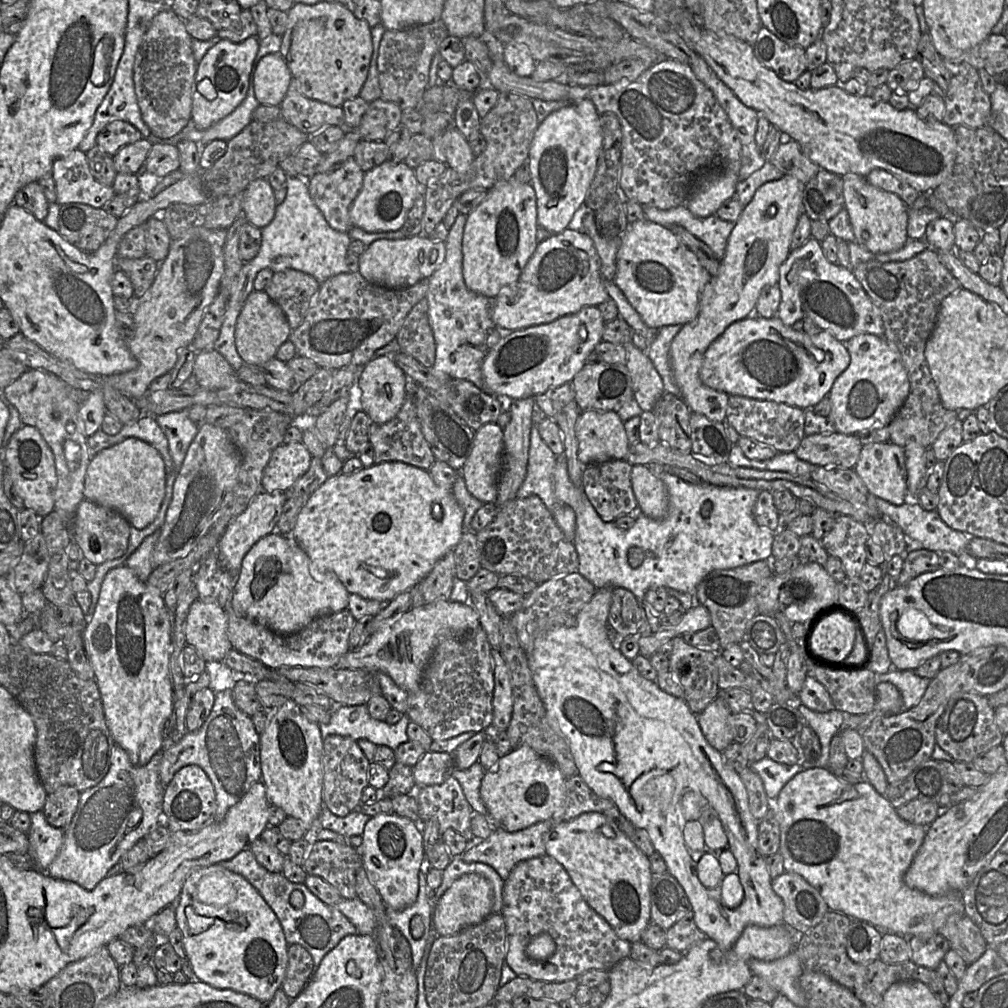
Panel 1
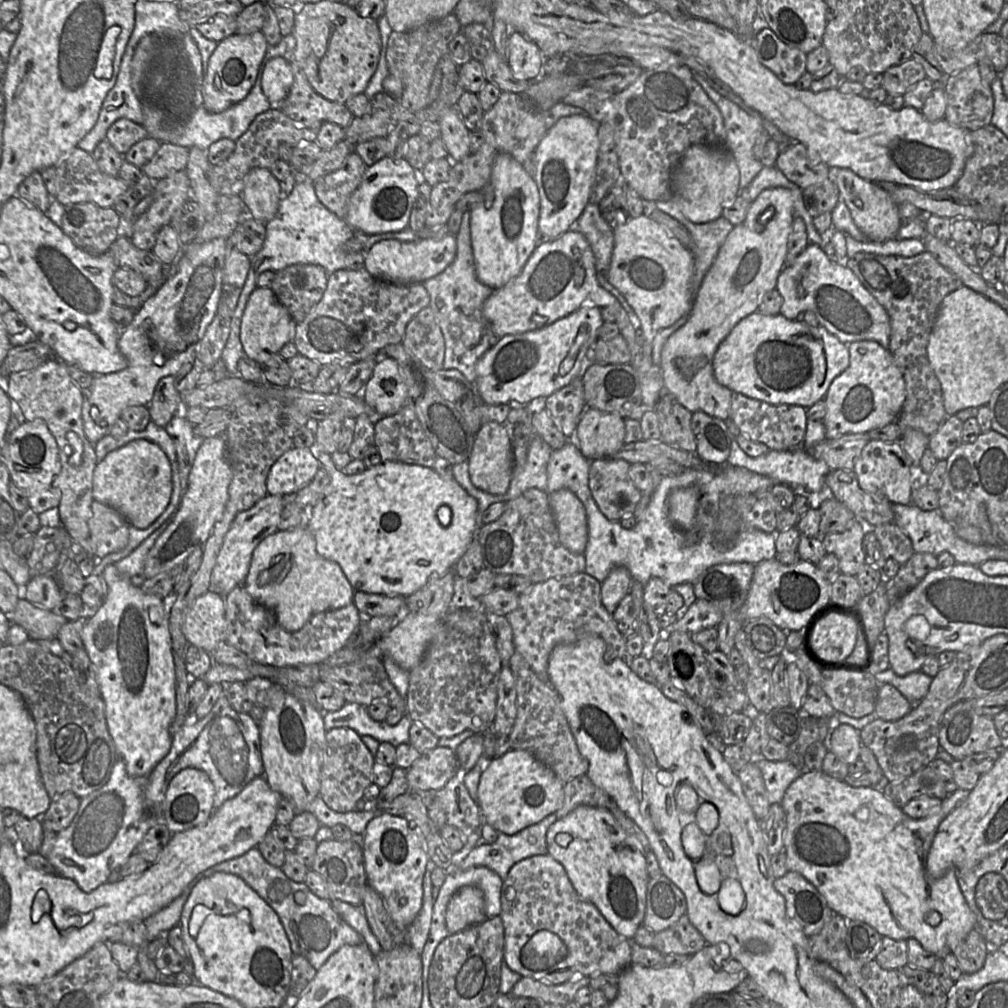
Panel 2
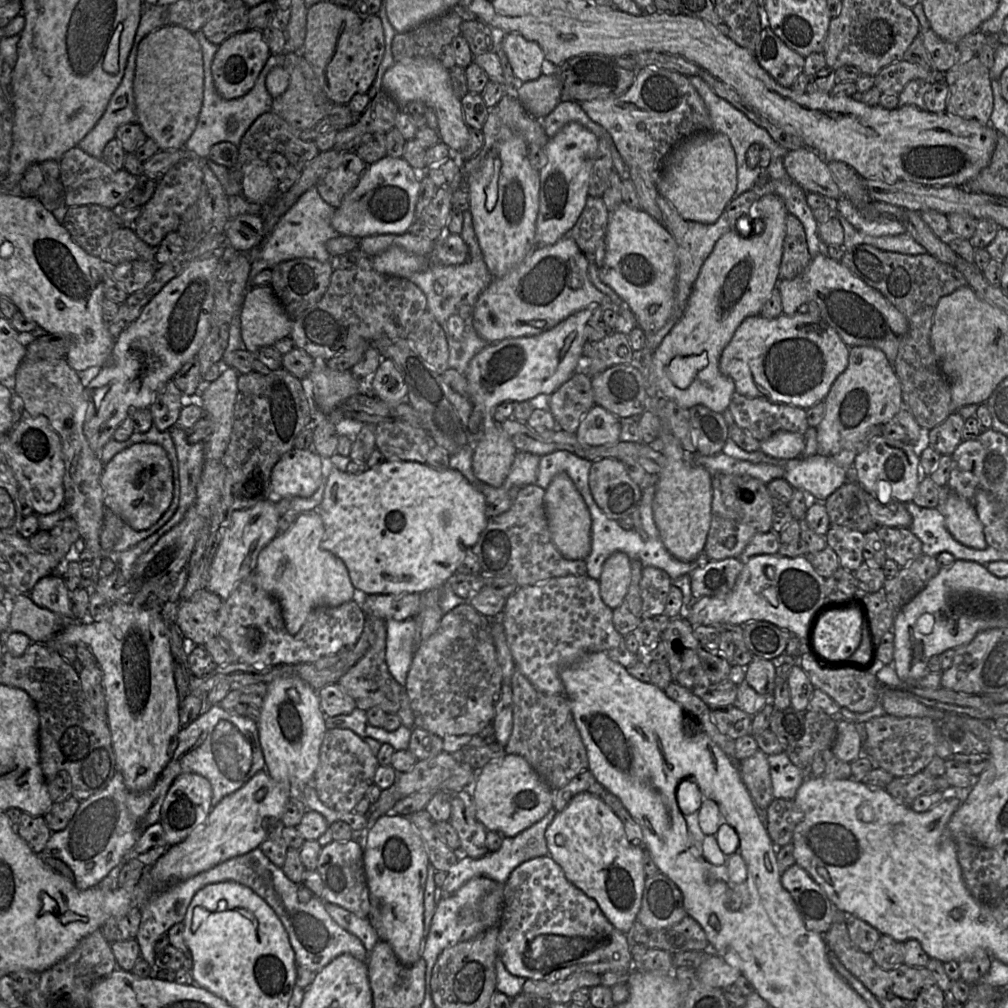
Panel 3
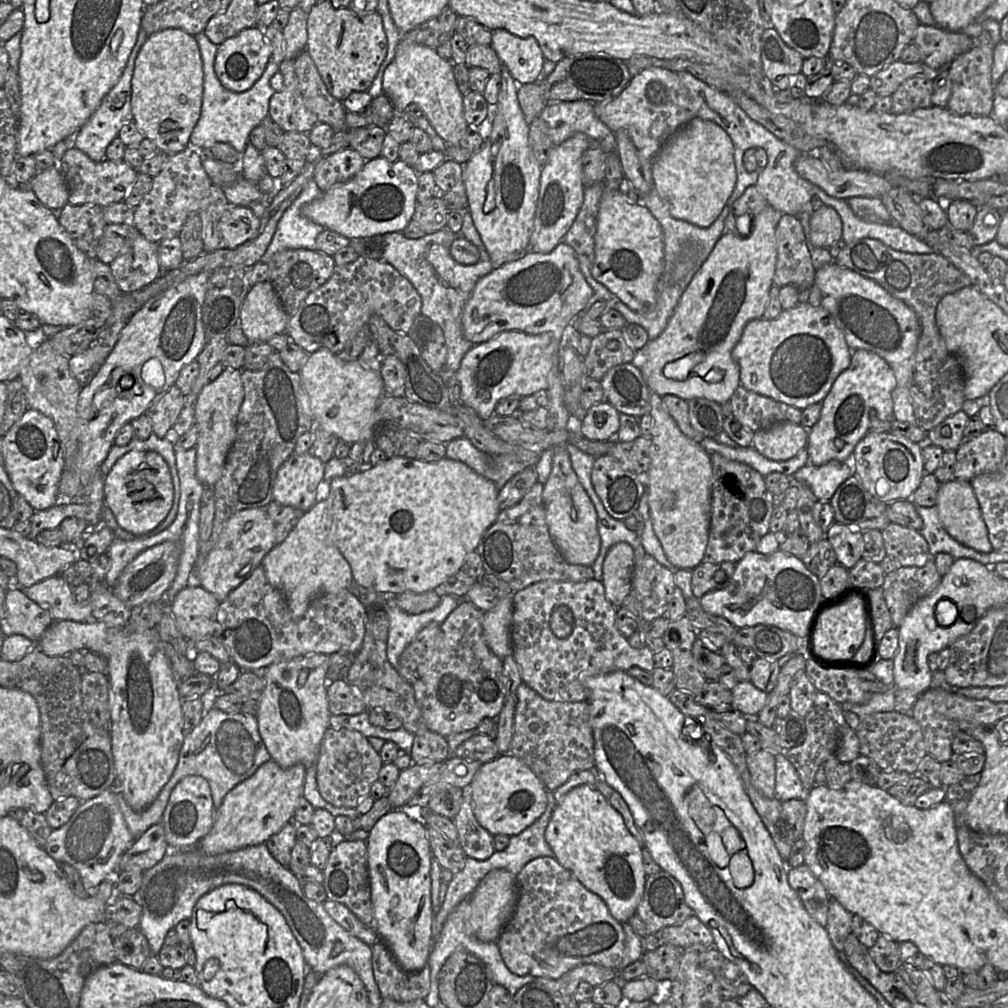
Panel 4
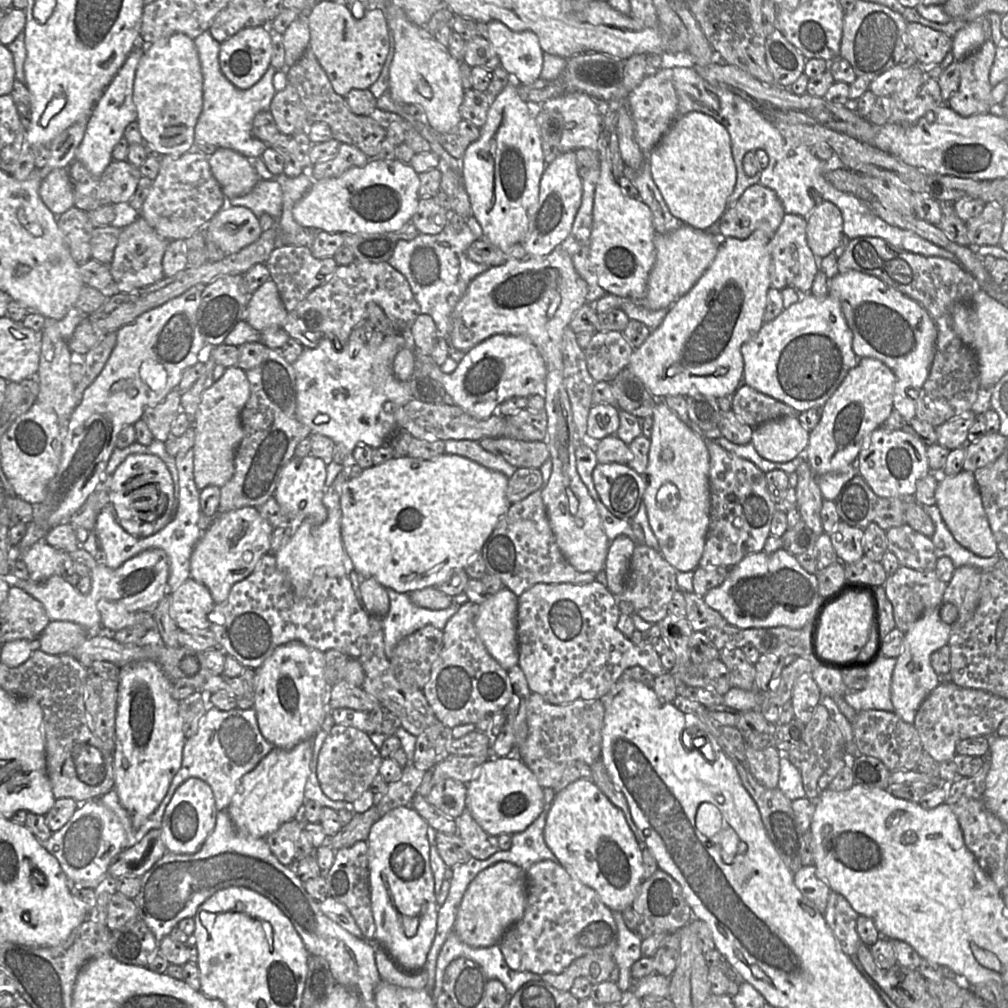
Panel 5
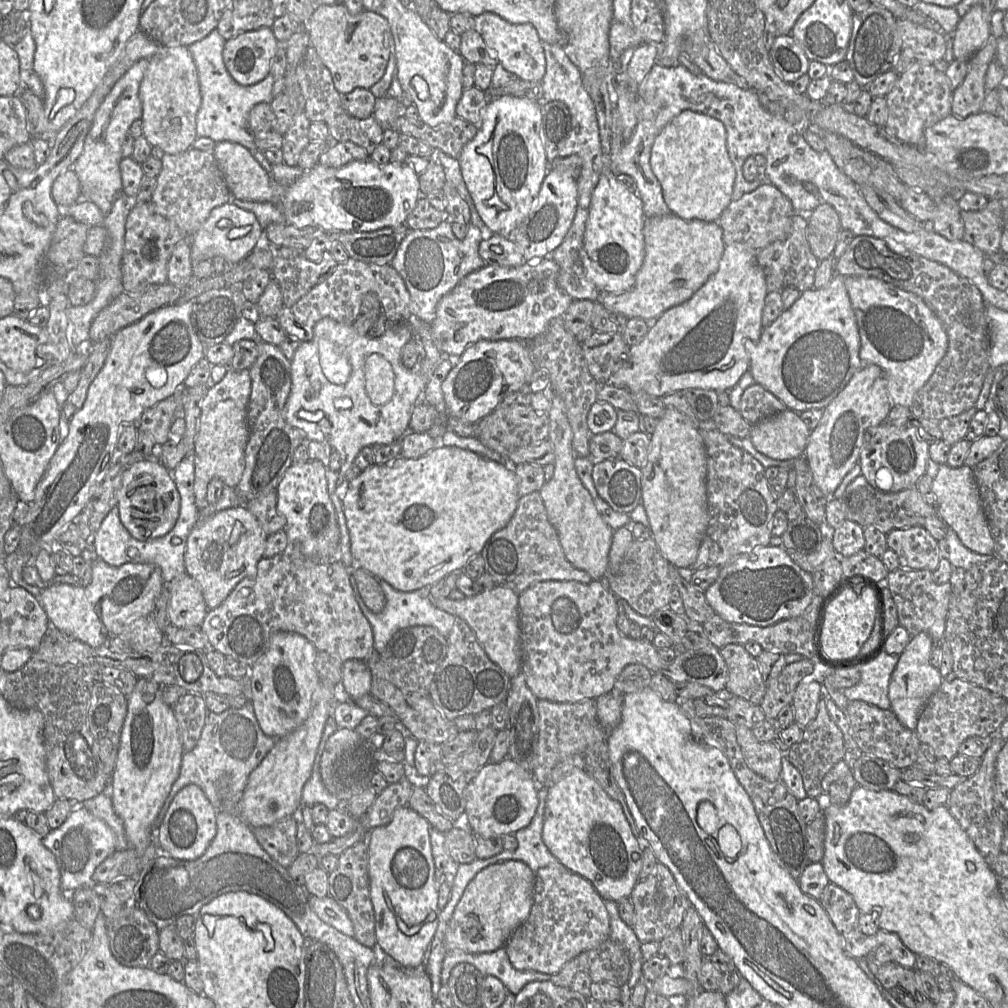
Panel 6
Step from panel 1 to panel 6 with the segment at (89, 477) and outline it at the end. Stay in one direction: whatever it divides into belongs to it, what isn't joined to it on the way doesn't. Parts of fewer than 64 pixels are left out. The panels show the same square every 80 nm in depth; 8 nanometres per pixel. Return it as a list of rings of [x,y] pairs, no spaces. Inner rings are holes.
[[[143,459],[124,471],[117,507],[120,520],[129,533],[138,540],[150,540],[164,536],[175,526],[180,511],[180,495],[175,480],[160,462]]]

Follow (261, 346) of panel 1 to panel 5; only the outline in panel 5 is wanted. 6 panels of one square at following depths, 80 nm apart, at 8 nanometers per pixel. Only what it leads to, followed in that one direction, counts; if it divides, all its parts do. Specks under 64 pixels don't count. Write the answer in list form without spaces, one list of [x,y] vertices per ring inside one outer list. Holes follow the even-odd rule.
[[[269,279],[249,296],[245,321],[262,332],[271,326],[282,326],[287,314],[276,284]]]

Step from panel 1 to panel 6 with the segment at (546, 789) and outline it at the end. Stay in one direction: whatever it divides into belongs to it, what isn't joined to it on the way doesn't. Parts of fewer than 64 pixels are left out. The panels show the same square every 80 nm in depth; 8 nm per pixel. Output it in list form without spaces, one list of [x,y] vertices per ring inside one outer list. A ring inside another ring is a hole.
[[[508,757],[499,763],[488,762],[467,783],[465,802],[464,812],[467,814],[467,825],[471,833],[479,834],[484,838],[514,835],[515,832],[526,827],[535,814],[538,806],[537,783],[530,772]]]

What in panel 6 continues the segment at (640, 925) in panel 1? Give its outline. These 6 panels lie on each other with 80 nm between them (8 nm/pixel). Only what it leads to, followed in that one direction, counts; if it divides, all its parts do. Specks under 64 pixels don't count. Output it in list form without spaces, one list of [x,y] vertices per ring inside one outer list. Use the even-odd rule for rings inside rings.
[[[574,768],[549,787],[542,841],[564,867],[587,879],[603,900],[619,902],[629,898],[638,882],[643,851],[623,809],[584,769]]]

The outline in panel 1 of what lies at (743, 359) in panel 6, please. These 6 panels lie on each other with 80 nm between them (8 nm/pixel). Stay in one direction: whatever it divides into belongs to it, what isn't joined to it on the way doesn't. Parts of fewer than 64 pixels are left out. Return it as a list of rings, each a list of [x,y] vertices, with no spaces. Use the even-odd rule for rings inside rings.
[[[784,175],[756,190],[728,237],[717,274],[701,292],[696,318],[684,324],[672,340],[670,364],[674,380],[693,413],[703,414],[712,421],[725,421],[729,395],[704,385],[699,376],[705,351],[729,325],[754,313],[763,287],[777,284],[779,268],[791,252],[791,238],[803,212],[804,186],[796,177]]]

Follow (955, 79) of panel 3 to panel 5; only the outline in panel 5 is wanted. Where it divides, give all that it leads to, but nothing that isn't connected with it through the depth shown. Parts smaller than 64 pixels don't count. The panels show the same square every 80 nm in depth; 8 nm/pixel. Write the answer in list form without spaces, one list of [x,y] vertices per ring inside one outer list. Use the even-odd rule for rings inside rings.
[[[992,39],[960,61],[960,83],[947,105],[962,117],[996,111],[991,107],[990,71],[997,46]]]

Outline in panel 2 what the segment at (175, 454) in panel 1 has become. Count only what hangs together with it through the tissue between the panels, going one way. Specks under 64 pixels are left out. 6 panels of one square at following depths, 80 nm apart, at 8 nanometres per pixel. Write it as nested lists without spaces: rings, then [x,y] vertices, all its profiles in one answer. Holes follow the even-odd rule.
[[[177,413],[164,429],[174,443],[180,483],[184,492],[196,453],[203,439],[195,435],[194,425],[182,413]]]

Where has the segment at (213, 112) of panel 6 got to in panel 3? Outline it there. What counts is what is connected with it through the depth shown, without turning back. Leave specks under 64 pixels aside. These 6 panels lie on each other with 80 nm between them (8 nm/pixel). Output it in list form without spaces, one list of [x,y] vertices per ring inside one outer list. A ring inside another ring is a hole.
[[[201,30],[195,32],[194,37],[200,44],[202,52],[204,72],[203,102],[195,130],[186,141],[184,149],[189,153],[189,155],[196,155],[200,158],[207,159],[211,147],[219,142],[230,142],[238,147],[243,135],[253,124],[253,122],[262,114],[271,111],[273,98],[267,91],[265,81],[268,73],[274,67],[282,67],[285,53],[278,55],[270,54],[253,88],[242,97],[227,100],[222,98],[217,92],[211,72],[213,58],[218,50],[219,45],[209,42]],[[231,119],[237,123],[237,128],[234,131],[229,130],[228,123]]]

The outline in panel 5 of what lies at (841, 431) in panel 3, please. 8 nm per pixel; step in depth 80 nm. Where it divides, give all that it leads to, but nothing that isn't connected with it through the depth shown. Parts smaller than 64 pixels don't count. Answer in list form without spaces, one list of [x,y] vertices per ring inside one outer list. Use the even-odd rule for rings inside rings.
[[[870,357],[859,358],[858,364],[848,372],[841,385],[823,405],[819,423],[809,431],[809,443],[804,456],[815,475],[840,472],[852,465],[871,432],[877,429],[894,409],[894,385],[895,375],[883,362]]]

